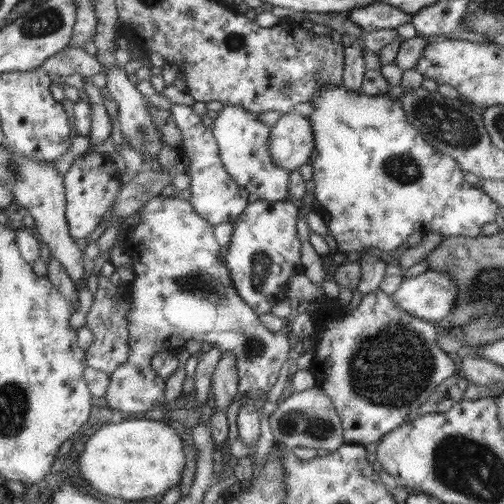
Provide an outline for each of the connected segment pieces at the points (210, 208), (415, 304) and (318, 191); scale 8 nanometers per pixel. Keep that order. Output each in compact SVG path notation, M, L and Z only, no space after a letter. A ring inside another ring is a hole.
M172 104L170 113L182 133L183 146L177 148L178 156L190 159L190 205L202 219L206 219L214 227L224 221L234 222L248 206L249 192L238 186L238 183L226 171L226 167L221 162L219 147L211 127L204 126L202 117L192 109L192 105Z
M428 269L420 275L404 278L392 296L400 307L418 318L442 320L452 314L458 288L458 281L446 271Z
M344 86L325 87L310 100L314 112L308 116L314 129L312 179L315 199L329 218L329 230L336 240L336 254L361 253L364 249L390 251L407 242L414 232L430 232L450 237L482 235L482 226L496 220L500 205L480 187L464 180L464 171L454 158L429 146L425 138L406 120L400 100L386 95L354 95Z

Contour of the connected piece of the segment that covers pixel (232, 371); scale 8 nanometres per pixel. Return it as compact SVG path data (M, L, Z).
M222 353L212 375L211 388L213 389L211 402L222 412L228 410L228 406L238 394L238 375L234 354Z

